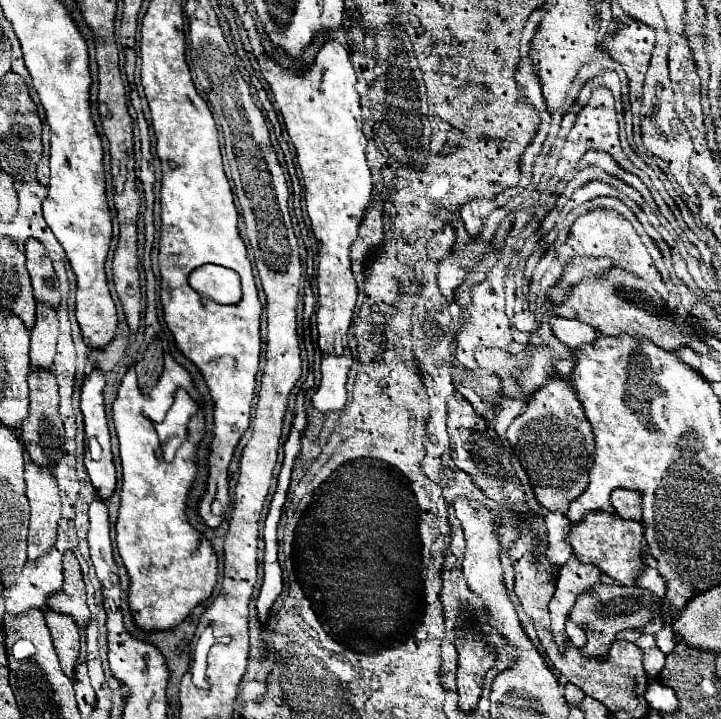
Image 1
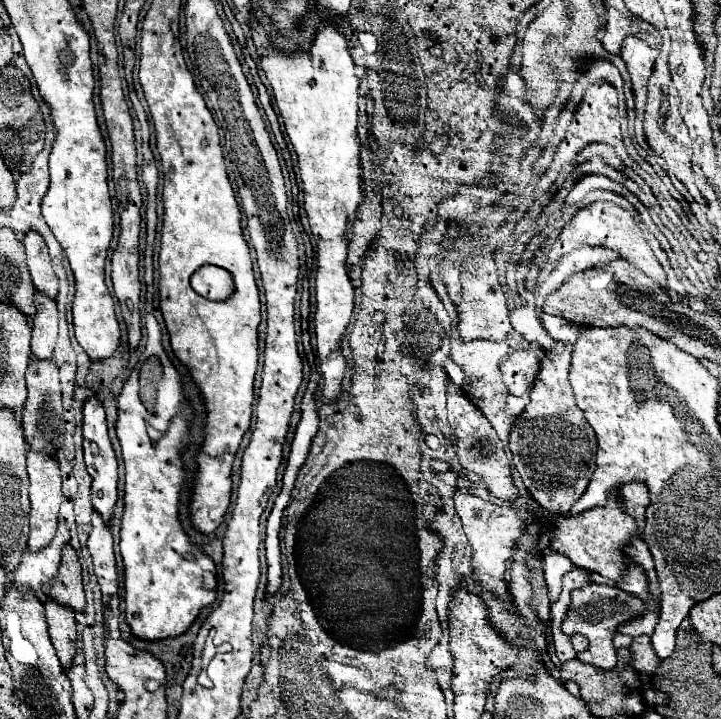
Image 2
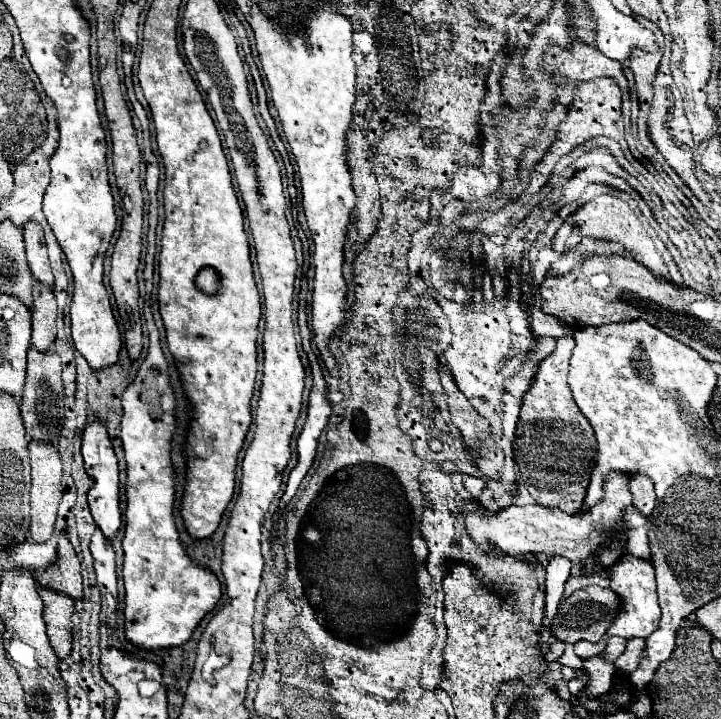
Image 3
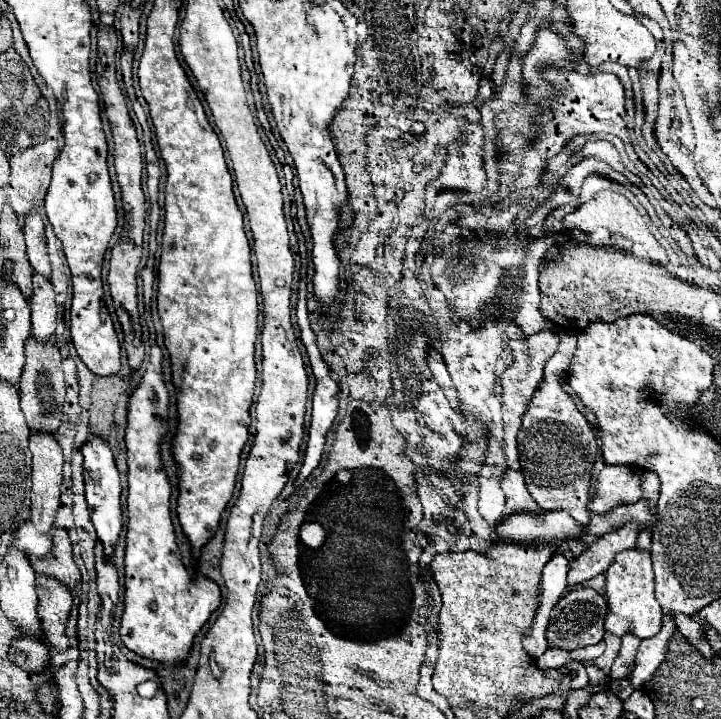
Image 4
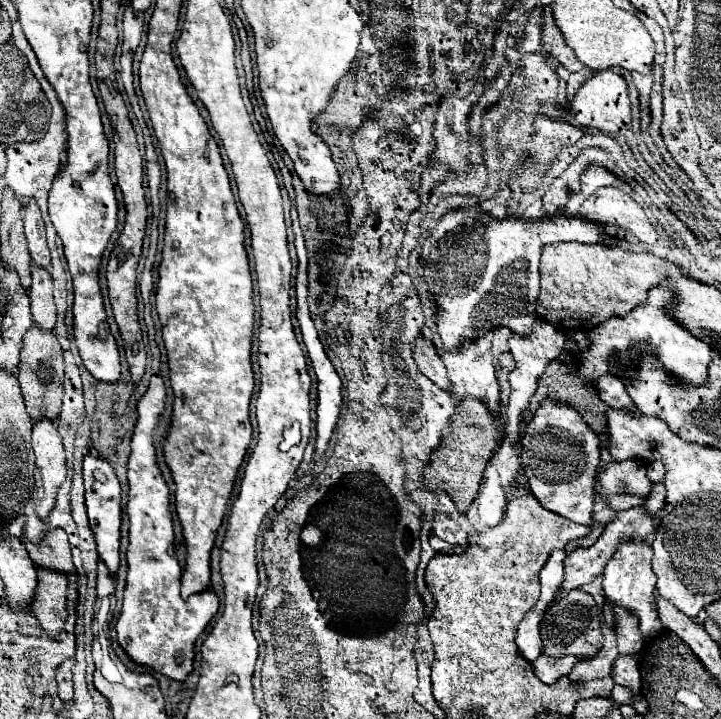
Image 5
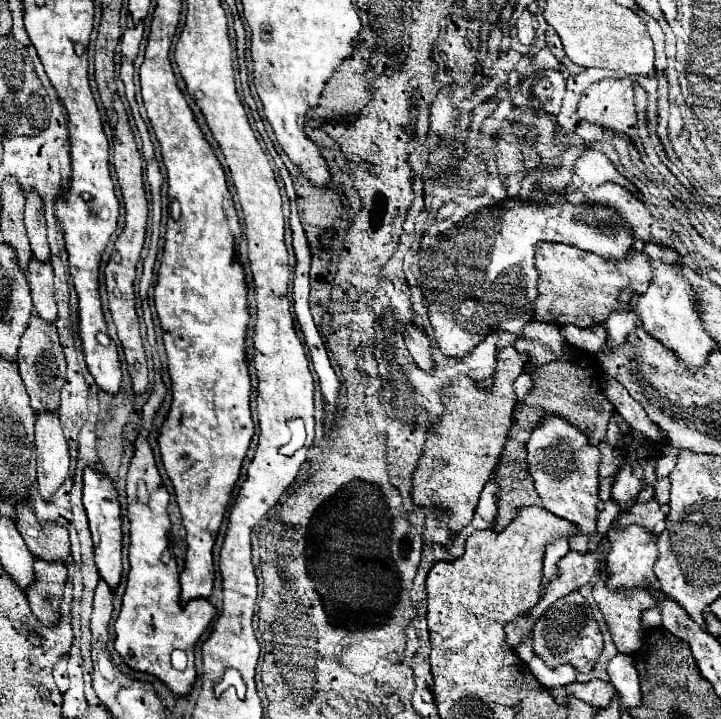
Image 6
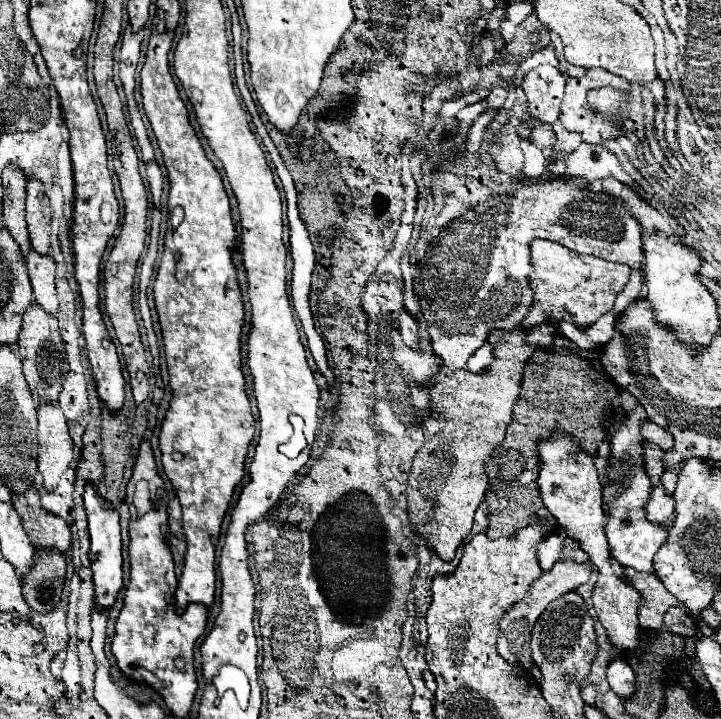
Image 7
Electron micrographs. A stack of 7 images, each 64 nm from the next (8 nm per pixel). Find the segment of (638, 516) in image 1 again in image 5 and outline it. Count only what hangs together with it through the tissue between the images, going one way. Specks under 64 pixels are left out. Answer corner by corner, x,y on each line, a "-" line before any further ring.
652,462
648,466
647,476
652,484
658,484
658,482
664,480
664,472
666,472
666,468
664,468
662,462

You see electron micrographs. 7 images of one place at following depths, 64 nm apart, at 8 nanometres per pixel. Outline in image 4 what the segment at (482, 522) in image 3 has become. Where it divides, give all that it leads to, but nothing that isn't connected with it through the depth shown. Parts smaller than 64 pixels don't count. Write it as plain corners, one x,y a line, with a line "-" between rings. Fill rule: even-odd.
630,464
604,466
596,476
596,494
590,510
604,514
622,502
642,500
642,470
-
566,512
544,514
514,514
504,518
496,528
502,540
522,542
564,542
570,538
582,538
582,526

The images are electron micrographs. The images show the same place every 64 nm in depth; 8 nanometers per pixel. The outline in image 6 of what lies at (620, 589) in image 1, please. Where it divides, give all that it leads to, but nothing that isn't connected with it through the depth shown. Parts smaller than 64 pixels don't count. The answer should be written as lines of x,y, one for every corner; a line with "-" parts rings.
570,592
568,596
556,600
534,624
532,630
534,640
534,654
540,656
546,666
558,668
562,664
574,666
580,673
588,673
600,652
602,652
602,636
598,636
598,624
594,620
594,614
590,606
586,604
584,596
580,592

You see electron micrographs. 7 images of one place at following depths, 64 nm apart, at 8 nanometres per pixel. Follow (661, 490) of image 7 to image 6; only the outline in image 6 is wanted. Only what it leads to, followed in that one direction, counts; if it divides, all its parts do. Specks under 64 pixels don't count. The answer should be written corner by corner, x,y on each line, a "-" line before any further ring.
652,498
646,504
636,504
630,510
630,514
624,514
618,520
614,520
612,528
626,526
626,524
632,524
632,522
640,522
642,526
648,526
650,530
656,530
664,520
666,520
666,510
662,508
662,504
658,504
658,500

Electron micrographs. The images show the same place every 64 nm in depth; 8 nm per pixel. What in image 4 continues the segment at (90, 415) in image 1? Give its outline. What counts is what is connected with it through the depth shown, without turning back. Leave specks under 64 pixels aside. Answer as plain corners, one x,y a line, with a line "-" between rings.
92,436
92,442
88,442
82,448
82,454
84,454
84,482
86,482
86,502
88,502
88,510
90,510
90,520
96,528
98,540
104,548
104,554
110,560
114,556
118,534
122,530
122,510
120,510
122,486
120,486
120,476
118,476
118,470
116,470
116,464
114,464
114,456
112,456
108,444
102,438

